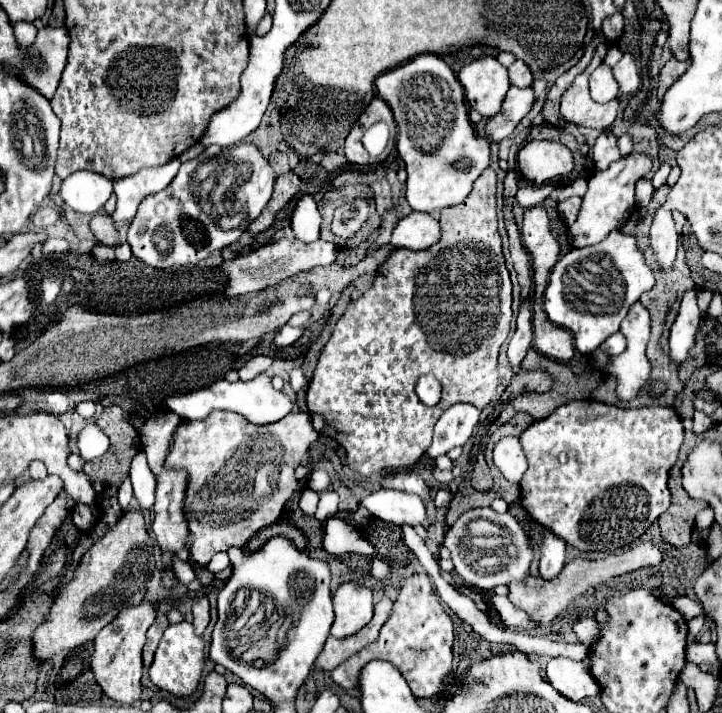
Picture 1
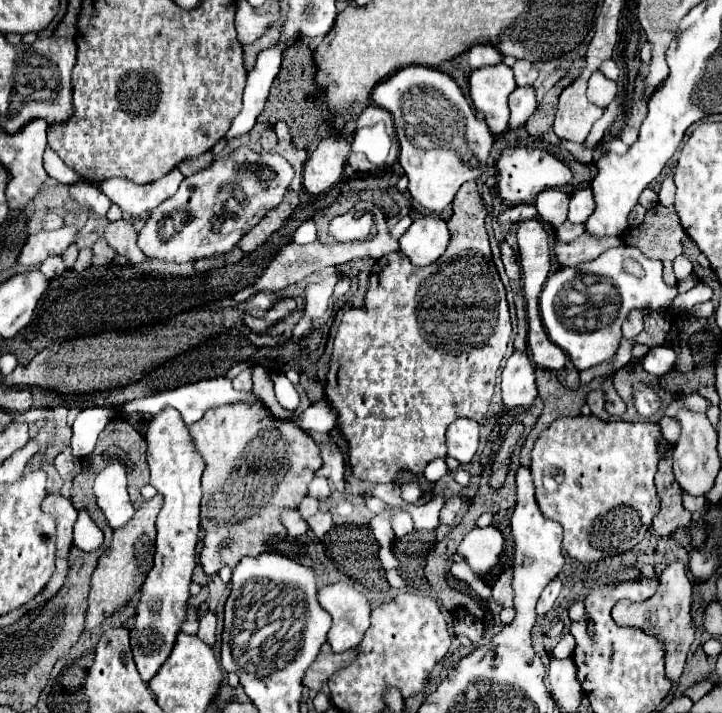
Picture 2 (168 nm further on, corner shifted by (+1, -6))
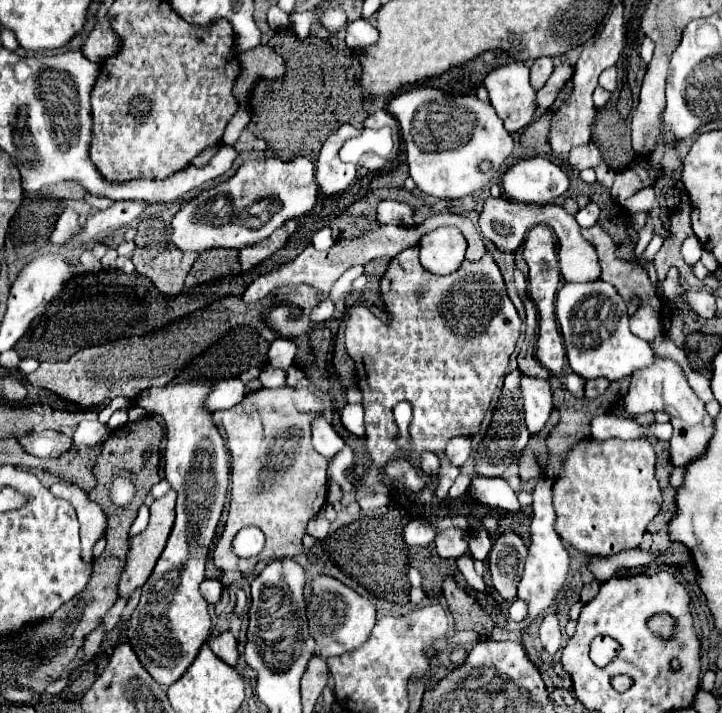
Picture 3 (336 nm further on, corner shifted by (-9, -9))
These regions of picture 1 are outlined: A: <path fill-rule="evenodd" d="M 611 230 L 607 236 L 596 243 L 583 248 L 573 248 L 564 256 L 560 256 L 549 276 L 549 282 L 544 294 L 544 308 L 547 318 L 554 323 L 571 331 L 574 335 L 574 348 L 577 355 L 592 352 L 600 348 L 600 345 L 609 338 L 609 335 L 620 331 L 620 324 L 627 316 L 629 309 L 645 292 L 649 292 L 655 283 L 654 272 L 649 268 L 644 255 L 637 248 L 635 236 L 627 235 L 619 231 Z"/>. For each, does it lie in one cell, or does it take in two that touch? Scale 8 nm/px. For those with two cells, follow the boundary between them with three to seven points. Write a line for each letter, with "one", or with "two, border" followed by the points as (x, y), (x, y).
A: one

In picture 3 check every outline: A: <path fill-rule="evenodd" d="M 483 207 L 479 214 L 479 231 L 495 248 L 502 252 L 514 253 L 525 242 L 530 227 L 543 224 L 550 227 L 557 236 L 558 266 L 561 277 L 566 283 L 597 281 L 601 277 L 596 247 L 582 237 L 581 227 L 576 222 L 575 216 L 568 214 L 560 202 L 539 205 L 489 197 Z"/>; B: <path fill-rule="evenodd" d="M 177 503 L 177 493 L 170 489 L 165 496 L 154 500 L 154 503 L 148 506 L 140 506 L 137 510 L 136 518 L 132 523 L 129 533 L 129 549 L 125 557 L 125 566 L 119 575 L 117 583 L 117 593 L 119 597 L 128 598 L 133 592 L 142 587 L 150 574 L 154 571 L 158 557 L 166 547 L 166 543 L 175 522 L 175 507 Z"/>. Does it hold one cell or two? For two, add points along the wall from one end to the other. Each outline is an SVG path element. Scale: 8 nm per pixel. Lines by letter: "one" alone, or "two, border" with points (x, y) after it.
A: one
B: two, border (149, 508), (147, 525), (132, 538)

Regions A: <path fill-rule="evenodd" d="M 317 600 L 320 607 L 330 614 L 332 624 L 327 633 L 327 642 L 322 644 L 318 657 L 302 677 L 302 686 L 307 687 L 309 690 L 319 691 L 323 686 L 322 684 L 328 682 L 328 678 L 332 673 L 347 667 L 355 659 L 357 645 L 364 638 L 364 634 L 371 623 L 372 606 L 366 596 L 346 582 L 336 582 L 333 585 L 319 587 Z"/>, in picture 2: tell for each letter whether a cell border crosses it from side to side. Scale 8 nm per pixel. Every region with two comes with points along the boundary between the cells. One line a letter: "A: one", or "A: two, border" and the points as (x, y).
A: two, border (327, 642), (336, 652), (353, 647), (356, 648)

